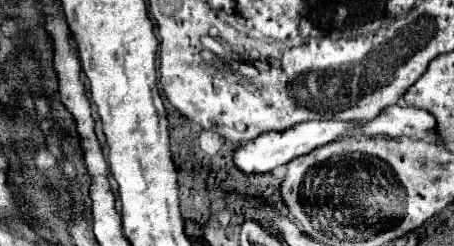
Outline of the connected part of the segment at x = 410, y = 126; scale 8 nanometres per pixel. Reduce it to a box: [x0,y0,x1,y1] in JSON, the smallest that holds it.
[358,105,438,139]

